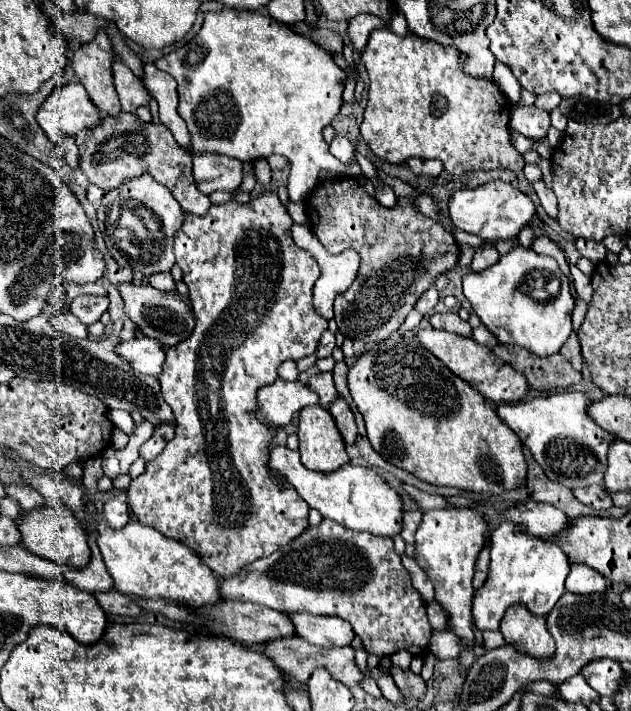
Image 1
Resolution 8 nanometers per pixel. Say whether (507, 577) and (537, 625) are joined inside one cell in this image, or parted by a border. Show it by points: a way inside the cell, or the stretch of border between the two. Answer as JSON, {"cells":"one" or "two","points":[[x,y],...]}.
{"cells":"two","points":[[499,630],[505,612],[516,603],[525,604],[534,615],[546,616]]}

